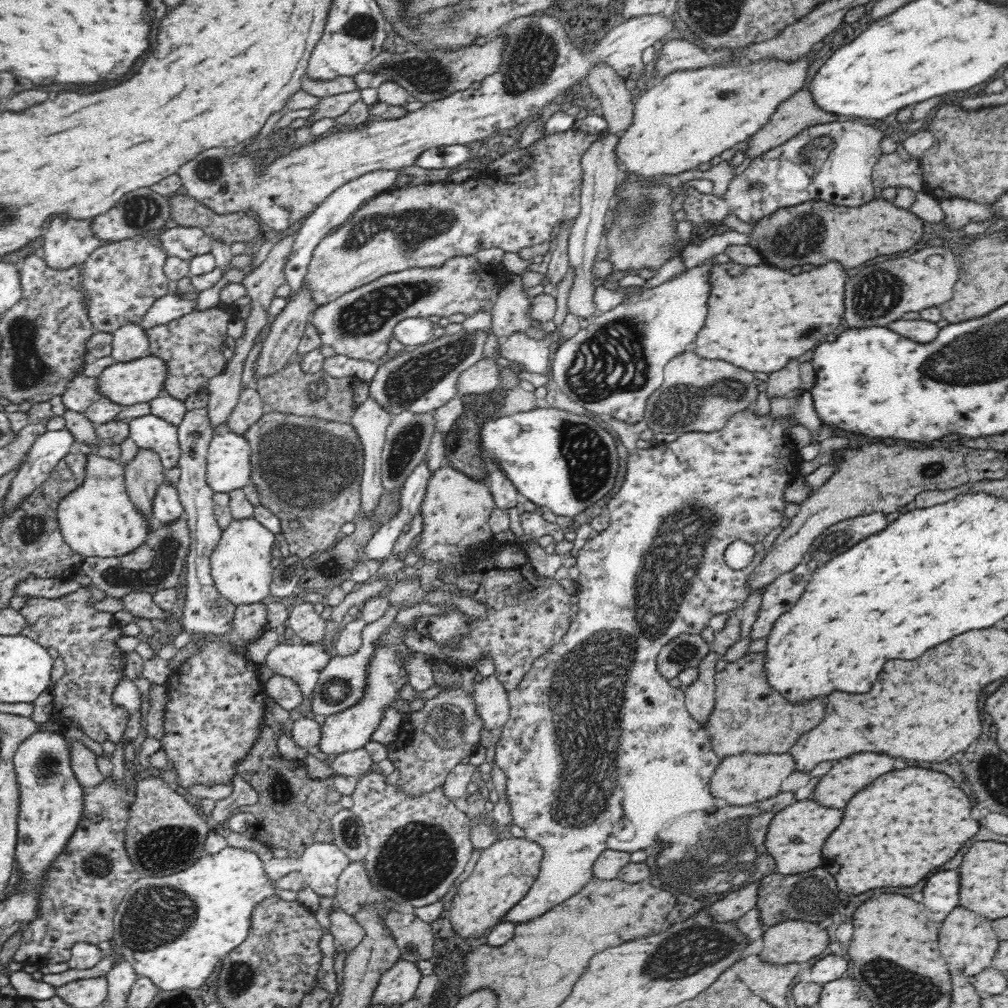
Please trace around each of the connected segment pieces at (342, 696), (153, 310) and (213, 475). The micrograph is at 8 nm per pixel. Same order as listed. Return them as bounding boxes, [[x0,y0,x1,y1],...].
[[310,605,398,717],[139,292,196,330],[207,430,252,494]]

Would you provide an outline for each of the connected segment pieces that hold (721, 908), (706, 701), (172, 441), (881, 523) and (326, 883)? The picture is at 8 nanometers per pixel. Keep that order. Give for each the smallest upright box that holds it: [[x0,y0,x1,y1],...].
[[708,880,760,921],[683,651,718,728],[126,413,182,470],[812,512,888,565],[264,842,351,897]]

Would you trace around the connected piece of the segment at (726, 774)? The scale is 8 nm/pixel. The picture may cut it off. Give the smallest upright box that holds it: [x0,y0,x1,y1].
[710,752,796,806]

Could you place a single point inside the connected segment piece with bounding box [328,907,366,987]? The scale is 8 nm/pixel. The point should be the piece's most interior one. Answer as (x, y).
(348, 934)

